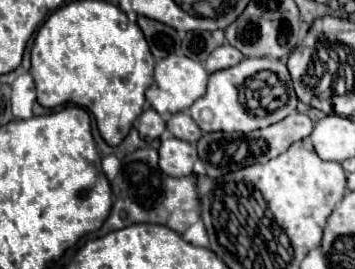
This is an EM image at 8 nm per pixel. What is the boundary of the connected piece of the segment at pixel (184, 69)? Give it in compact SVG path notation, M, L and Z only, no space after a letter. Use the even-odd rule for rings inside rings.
M172 53L170 57L164 57L162 61L156 63L154 87L148 89L146 101L158 113L186 111L196 99L200 99L206 93L206 81L208 81L208 73L202 67L202 63L190 61L190 57L182 57L182 55L174 55Z

